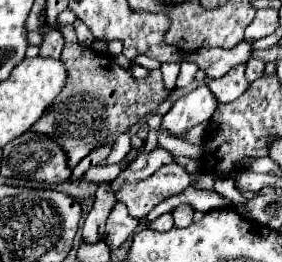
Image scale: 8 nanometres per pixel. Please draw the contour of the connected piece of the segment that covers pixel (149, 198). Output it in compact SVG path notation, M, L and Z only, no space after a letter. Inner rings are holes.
M175 162L161 166L153 176L141 180L139 184L123 186L119 192L119 202L123 202L131 214L131 218L141 220L147 216L159 202L169 196L181 194L191 184L187 170Z

